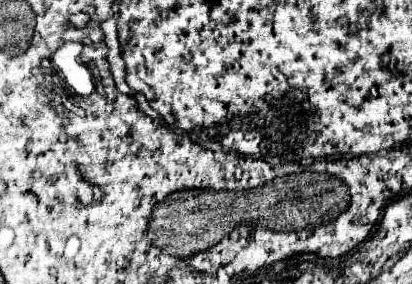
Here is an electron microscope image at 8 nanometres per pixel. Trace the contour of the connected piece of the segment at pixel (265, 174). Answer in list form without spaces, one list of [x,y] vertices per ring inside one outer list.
[[[245,158],[245,160],[249,162],[249,176],[251,176],[249,188],[263,186],[276,177],[274,166],[264,160],[250,160],[249,158]]]

